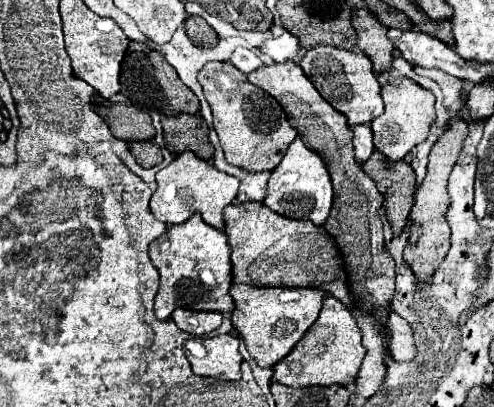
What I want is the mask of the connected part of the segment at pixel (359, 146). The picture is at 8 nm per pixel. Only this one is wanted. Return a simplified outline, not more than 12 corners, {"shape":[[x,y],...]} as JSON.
{"shape":[[369,125],[353,127],[355,157],[363,163],[373,153]]}

